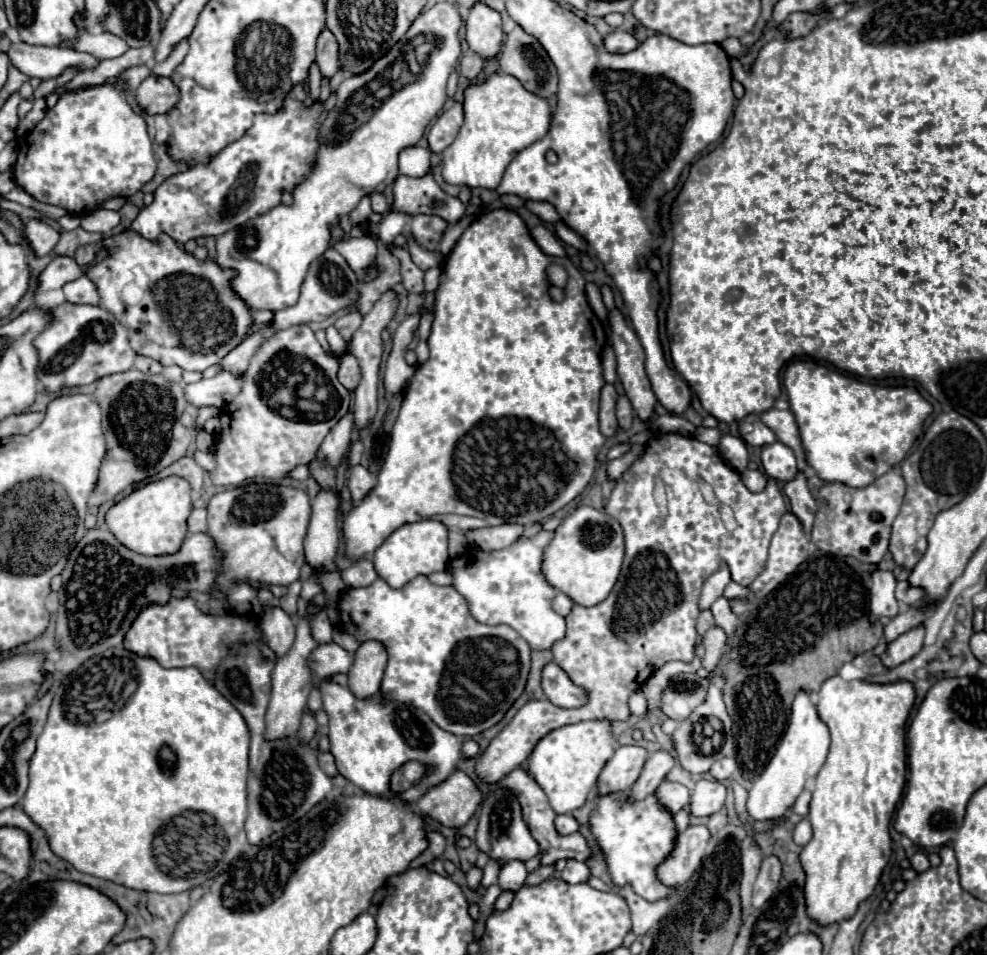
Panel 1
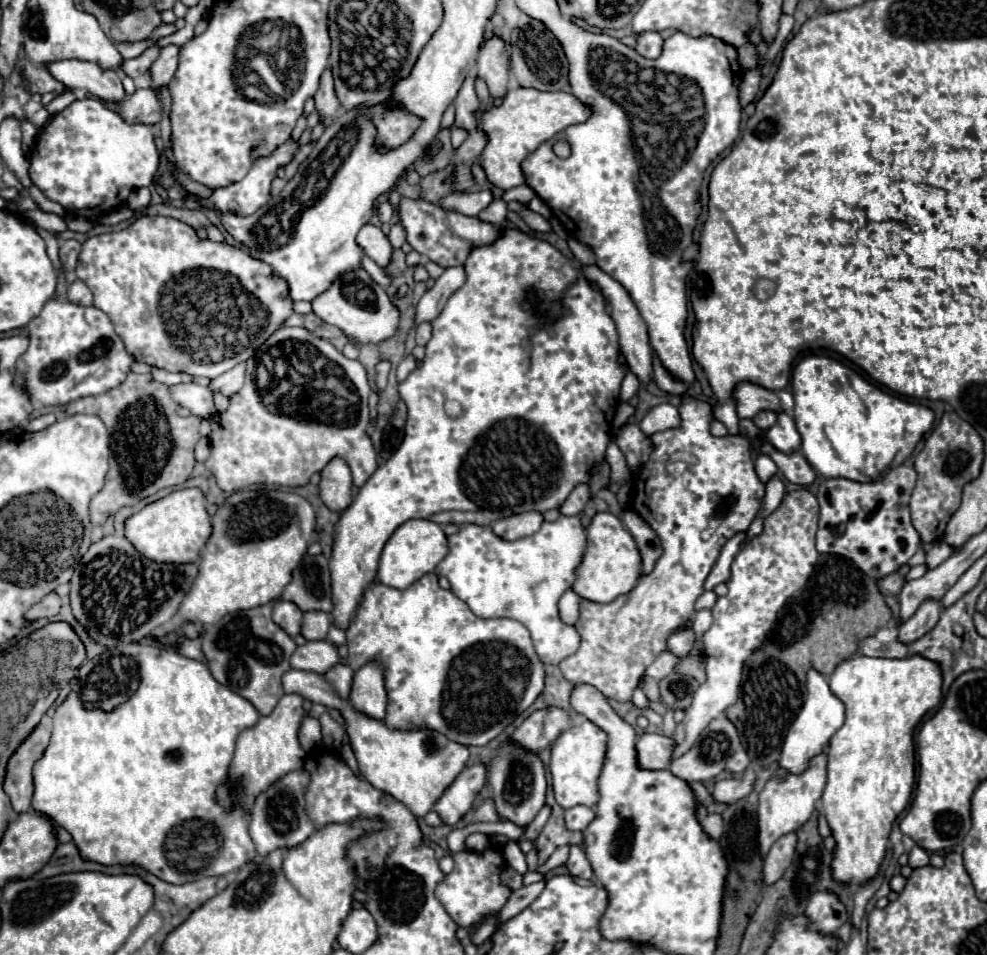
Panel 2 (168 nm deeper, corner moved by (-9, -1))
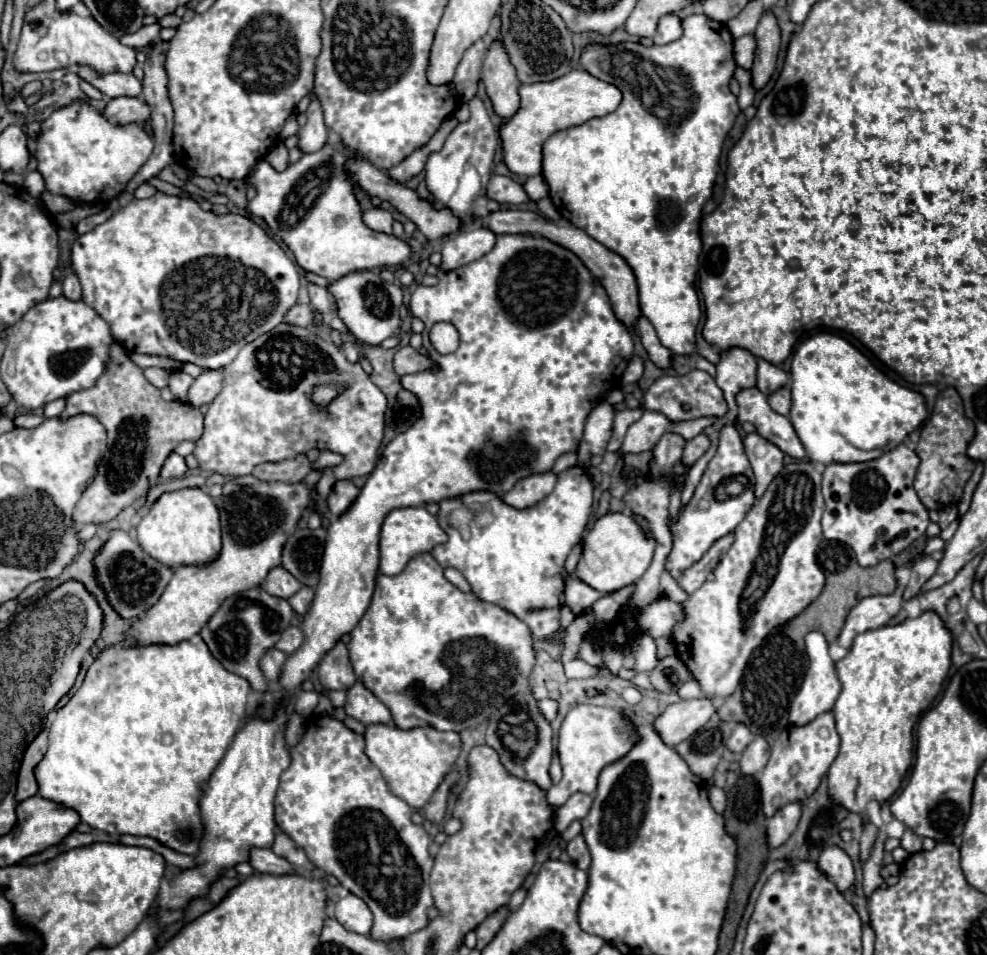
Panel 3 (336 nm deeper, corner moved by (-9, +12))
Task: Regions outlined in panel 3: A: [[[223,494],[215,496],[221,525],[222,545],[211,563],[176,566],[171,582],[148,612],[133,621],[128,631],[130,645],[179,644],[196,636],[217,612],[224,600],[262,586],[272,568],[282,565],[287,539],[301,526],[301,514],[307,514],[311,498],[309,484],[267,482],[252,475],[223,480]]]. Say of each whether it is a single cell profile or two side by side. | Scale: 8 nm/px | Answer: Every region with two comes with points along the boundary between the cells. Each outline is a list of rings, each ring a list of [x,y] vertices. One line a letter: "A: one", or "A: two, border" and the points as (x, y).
A: one

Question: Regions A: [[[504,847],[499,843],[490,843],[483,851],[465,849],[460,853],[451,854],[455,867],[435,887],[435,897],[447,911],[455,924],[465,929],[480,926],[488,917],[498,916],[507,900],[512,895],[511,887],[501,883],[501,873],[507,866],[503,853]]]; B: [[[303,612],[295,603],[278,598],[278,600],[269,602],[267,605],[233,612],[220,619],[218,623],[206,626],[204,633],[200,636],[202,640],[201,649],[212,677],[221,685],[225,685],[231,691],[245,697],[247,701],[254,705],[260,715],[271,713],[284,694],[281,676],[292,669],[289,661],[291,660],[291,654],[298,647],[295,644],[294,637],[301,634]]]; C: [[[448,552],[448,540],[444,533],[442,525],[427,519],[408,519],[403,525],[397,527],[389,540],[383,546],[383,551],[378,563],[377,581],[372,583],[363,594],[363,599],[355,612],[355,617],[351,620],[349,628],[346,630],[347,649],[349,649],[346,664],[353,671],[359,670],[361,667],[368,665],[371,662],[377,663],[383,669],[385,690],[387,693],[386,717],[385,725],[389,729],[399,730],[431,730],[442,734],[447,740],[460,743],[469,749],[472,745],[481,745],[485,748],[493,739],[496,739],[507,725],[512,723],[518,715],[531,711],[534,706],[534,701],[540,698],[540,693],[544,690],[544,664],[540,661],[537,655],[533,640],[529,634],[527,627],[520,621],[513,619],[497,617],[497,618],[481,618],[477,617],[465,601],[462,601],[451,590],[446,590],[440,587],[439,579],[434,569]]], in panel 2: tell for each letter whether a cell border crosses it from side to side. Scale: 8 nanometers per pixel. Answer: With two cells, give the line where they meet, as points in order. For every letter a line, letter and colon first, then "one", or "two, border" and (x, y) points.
A: one
B: two, border (274, 602), (271, 618), (293, 638)
C: two, border (433, 572), (424, 573), (405, 588), (395, 588), (377, 581)

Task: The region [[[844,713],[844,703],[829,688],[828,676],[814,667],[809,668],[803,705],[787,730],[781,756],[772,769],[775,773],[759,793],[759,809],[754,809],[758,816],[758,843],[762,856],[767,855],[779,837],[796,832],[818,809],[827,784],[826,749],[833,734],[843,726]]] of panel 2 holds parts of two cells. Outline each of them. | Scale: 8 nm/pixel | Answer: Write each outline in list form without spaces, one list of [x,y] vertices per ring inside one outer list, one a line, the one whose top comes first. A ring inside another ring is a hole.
[[[814,667],[809,668],[806,674],[804,702],[800,710],[798,710],[796,719],[787,730],[777,765],[793,773],[800,773],[800,771],[804,770],[810,759],[822,750],[827,749],[833,734],[838,731],[840,726],[843,726],[844,713],[844,703],[829,688],[828,676],[814,669]]]
[[[822,750],[810,759],[807,767],[800,773],[790,772],[778,765],[773,767],[772,770],[775,769],[775,773],[759,793],[759,809],[754,809],[758,816],[758,843],[762,856],[767,855],[768,849],[771,849],[779,837],[796,832],[818,809],[827,784],[827,765],[826,750]]]

